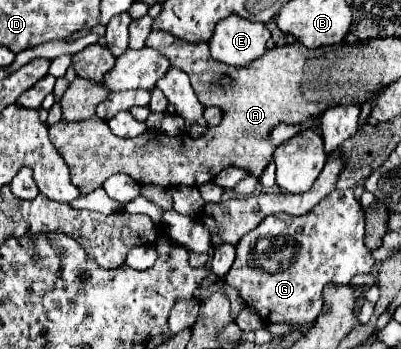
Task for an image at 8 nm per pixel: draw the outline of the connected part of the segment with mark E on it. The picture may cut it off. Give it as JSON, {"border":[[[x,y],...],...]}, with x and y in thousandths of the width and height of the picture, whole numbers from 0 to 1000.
{"border":[[[569,49],[544,66],[519,129],[539,175],[579,192],[613,192],[668,146],[668,112],[673,89],[663,72],[603,60],[603,49]]]}

